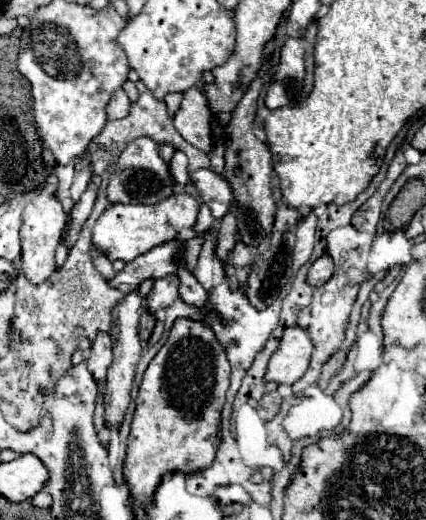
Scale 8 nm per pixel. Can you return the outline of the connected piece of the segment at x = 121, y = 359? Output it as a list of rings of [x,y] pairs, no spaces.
[[[133,290],[131,294],[127,294],[111,312],[113,316],[113,324],[111,324],[111,340],[113,340],[113,362],[109,366],[107,372],[107,382],[103,386],[103,394],[105,394],[105,422],[109,428],[119,426],[123,422],[125,410],[129,406],[129,398],[131,398],[131,384],[133,384],[133,376],[135,376],[135,368],[137,362],[141,358],[141,340],[137,336],[137,324],[139,324],[139,312],[143,308],[143,298],[139,294],[139,290]]]

